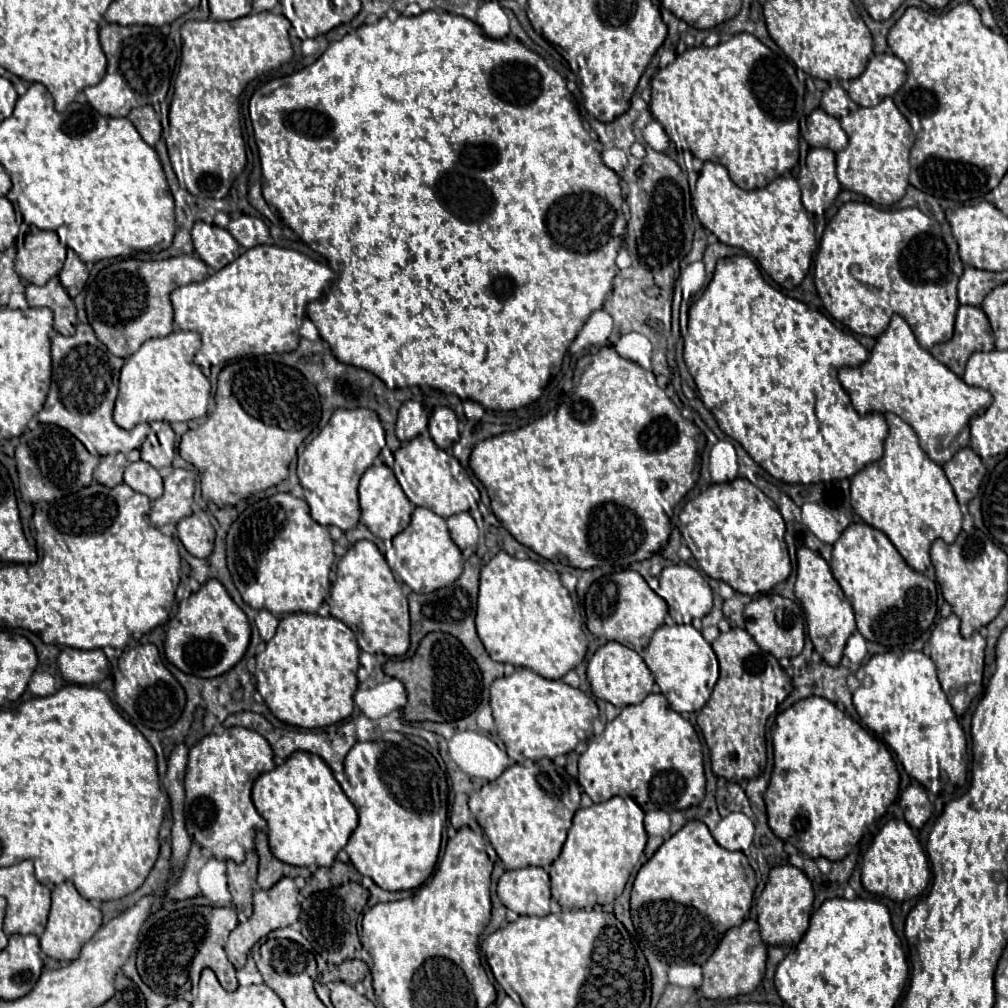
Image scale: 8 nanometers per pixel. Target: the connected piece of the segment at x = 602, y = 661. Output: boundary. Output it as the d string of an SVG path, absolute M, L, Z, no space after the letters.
M608 642L600 646L594 656L588 662L588 682L592 686L592 694L600 700L606 700L618 708L630 706L630 704L640 704L654 686L654 676L634 650L626 648L624 644L618 642Z

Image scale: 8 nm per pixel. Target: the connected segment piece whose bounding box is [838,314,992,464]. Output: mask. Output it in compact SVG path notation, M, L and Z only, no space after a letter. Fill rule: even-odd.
M898 314L892 316L888 330L876 340L870 358L858 368L842 368L838 378L850 394L858 414L892 412L908 422L918 434L922 450L936 464L946 464L954 452L968 446L968 422L992 404L990 392L968 386L952 370L940 364L928 350L920 348L910 326Z

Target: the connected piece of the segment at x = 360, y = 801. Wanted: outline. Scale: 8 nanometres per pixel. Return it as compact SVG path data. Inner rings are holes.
M358 742L344 760L344 774L352 786L352 792L344 794L358 810L358 826L344 850L354 868L384 890L418 888L434 872L446 822L438 796L438 770L436 758L412 742Z

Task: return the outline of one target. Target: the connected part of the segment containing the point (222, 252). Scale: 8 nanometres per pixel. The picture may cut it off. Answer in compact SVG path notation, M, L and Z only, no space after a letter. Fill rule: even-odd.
M196 222L192 228L196 254L214 270L224 268L242 254L242 246L230 236L228 230L214 224Z

